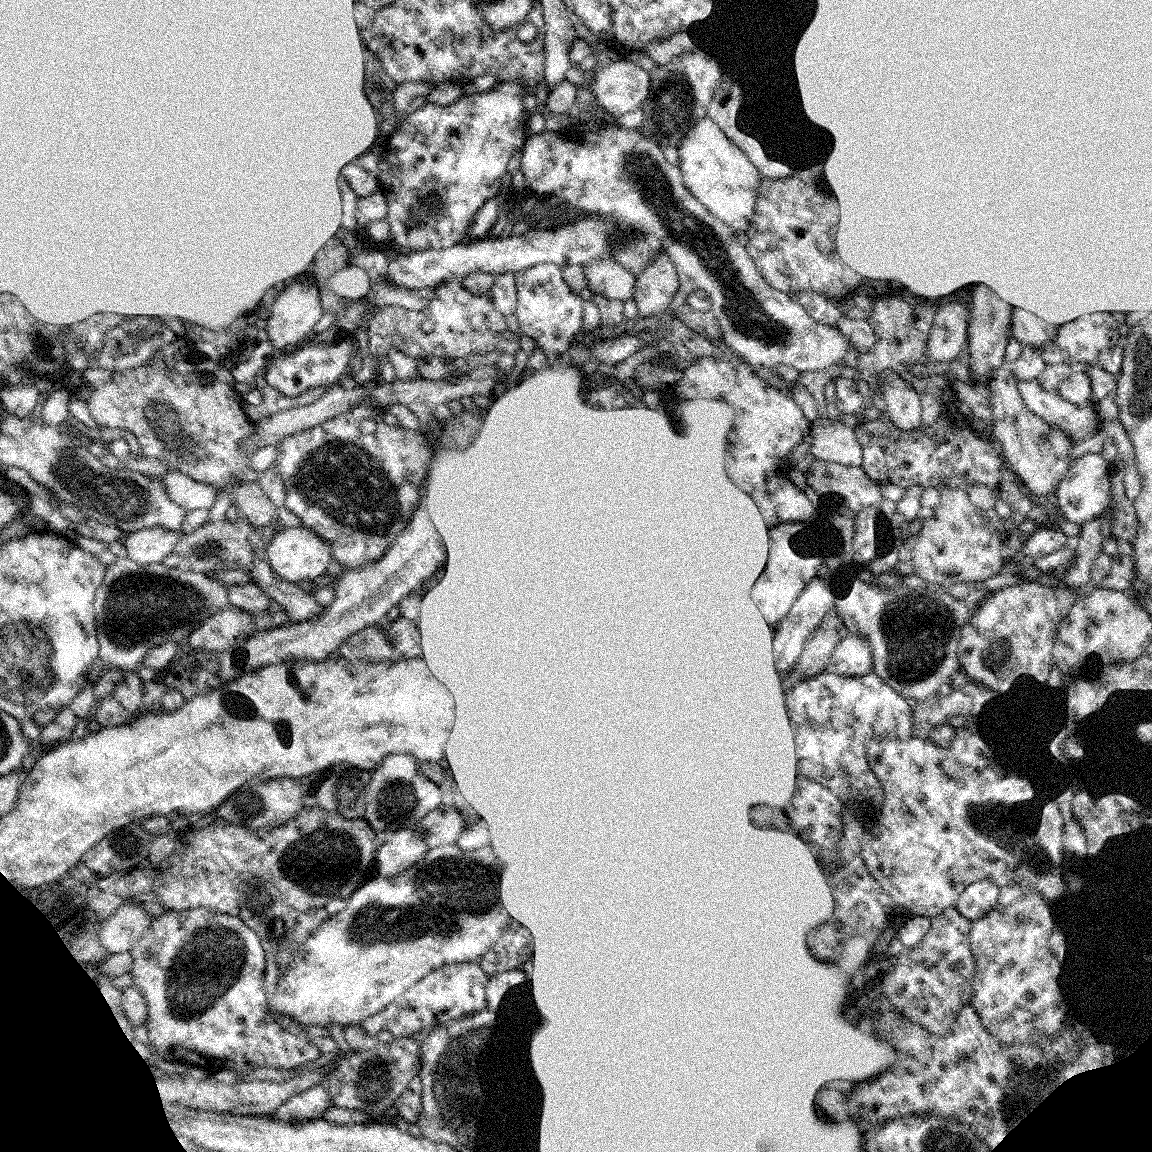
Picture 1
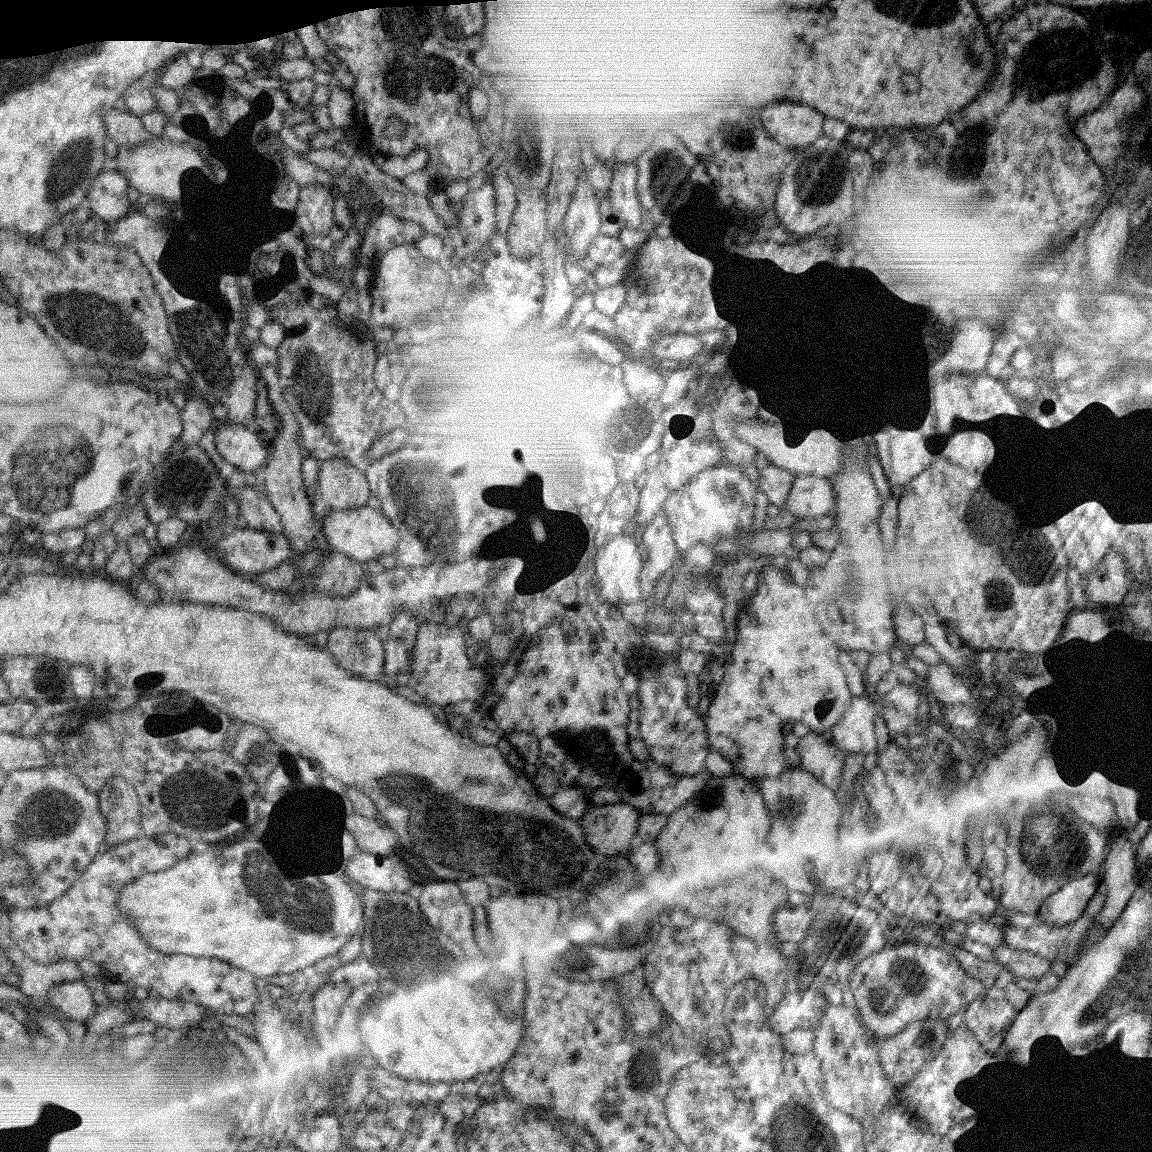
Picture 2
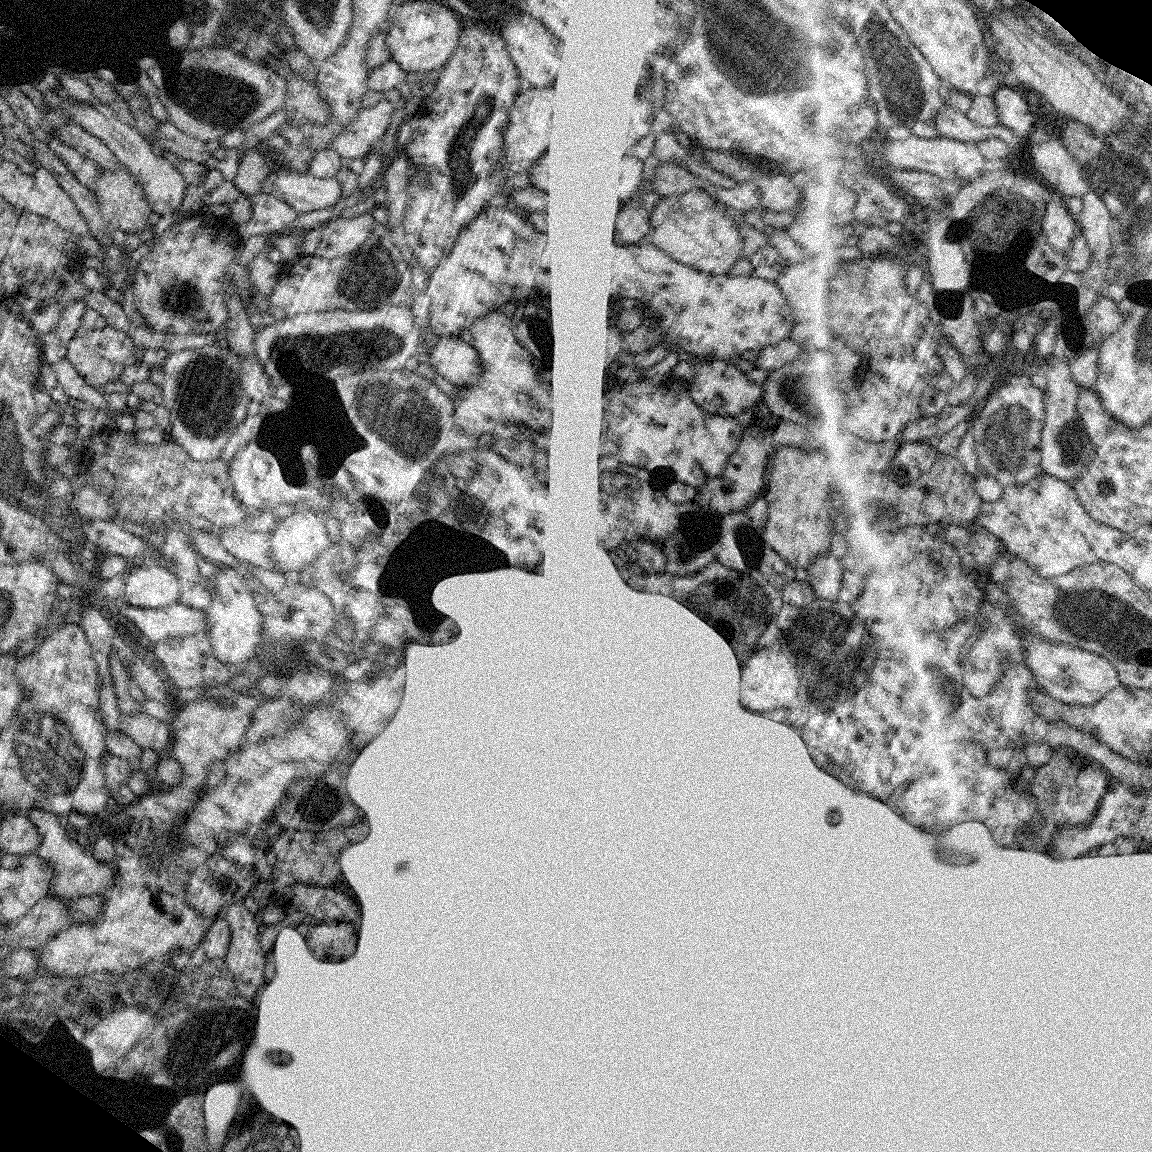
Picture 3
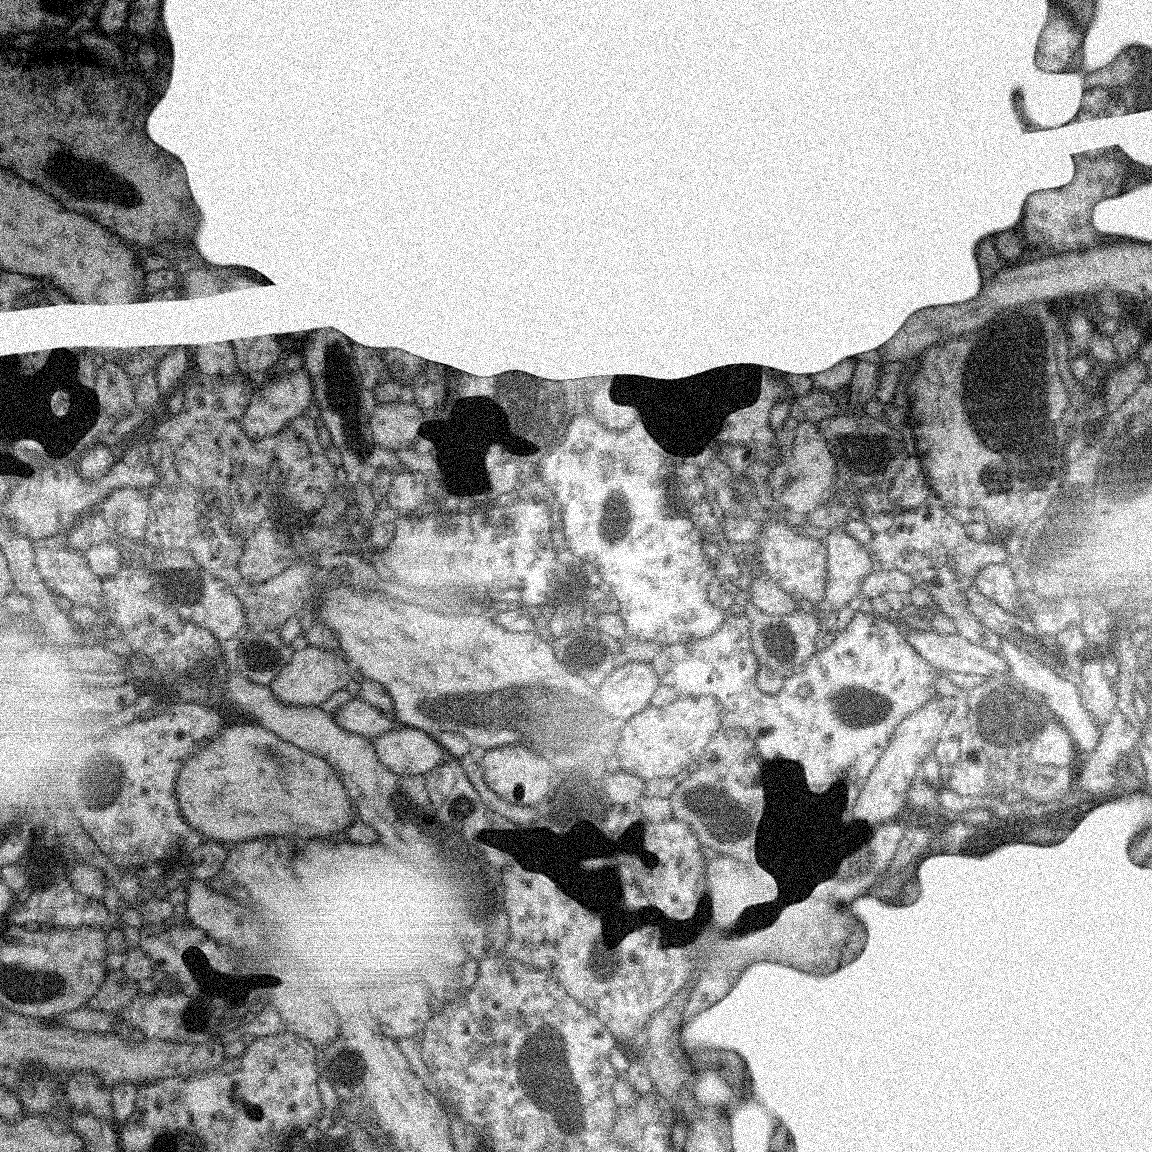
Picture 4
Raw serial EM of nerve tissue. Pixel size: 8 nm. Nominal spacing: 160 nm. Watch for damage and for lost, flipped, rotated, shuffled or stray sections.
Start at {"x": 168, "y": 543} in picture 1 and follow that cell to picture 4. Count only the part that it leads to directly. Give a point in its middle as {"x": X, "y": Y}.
{"x": 256, "y": 345}

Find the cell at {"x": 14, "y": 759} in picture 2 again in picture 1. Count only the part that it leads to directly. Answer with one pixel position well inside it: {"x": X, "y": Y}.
{"x": 122, "y": 930}

